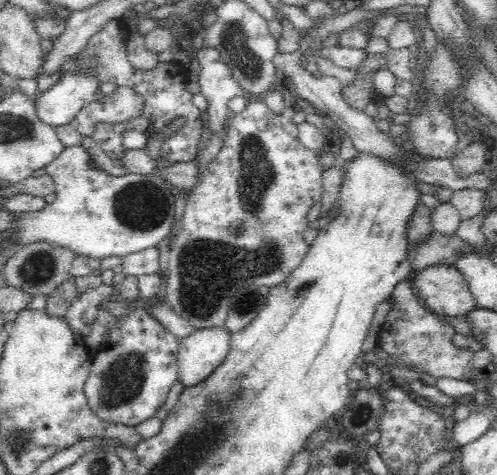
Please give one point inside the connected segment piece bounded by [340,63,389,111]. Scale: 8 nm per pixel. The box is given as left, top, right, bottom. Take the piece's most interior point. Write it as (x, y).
(360, 91)

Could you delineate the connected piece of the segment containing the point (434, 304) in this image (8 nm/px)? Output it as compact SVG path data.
M448 264L428 266L416 274L419 298L432 312L446 316L467 315L478 308L462 273Z

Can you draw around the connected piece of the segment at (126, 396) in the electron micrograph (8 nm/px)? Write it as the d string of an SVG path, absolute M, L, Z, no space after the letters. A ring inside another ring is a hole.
M139 309L117 320L114 327L109 328L105 343L94 353L90 372L83 384L83 394L86 395L89 407L102 420L113 425L135 427L146 418L155 416L156 410L164 404L168 391L178 378L177 350L179 338L166 330L148 311Z

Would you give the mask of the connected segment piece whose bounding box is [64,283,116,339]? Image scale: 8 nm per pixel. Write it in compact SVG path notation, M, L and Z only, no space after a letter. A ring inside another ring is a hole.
M104 283L91 290L86 290L83 294L79 294L79 297L70 304L70 308L66 310L64 315L70 329L81 339L89 336L92 332L92 324L97 320L100 303L108 301L115 295L115 286L107 286Z

